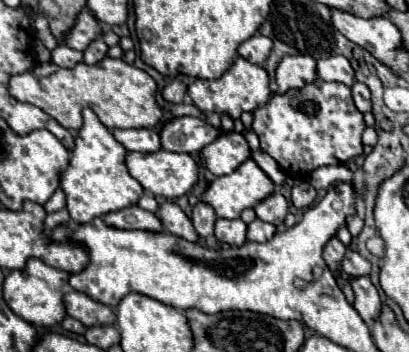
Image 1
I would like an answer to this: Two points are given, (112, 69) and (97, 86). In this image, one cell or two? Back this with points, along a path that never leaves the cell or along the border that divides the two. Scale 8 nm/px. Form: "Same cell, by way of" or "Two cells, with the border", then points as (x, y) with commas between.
Same cell, by way of (107, 79)

